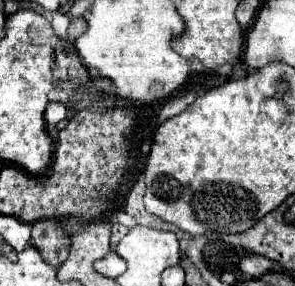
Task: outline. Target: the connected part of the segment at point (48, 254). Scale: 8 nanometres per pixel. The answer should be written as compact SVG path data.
M39 219L33 223L31 245L39 249L45 261L51 261L51 265L61 265L69 257L71 237L63 231L59 219Z

